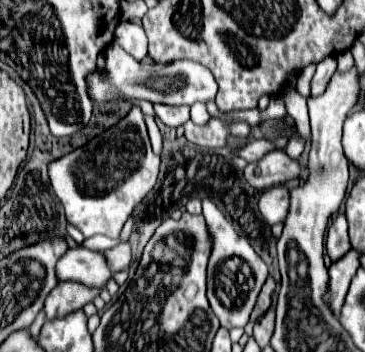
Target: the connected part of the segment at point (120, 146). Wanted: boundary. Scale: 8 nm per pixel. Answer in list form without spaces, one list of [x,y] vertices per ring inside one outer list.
[[[133,105],[127,117],[105,133],[93,137],[87,145],[73,149],[49,163],[49,179],[59,197],[65,217],[85,237],[119,237],[131,211],[147,197],[157,183],[161,159],[153,153],[145,117],[139,105]]]

